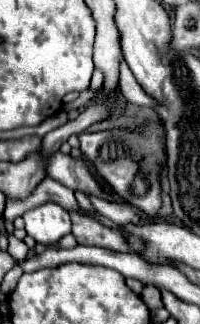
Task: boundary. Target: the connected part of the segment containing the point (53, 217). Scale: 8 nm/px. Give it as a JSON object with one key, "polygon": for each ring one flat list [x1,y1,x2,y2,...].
{"polygon":[[57,203,39,205,23,213,25,231,41,245,55,245,61,237,71,233,71,219,67,209]]}

